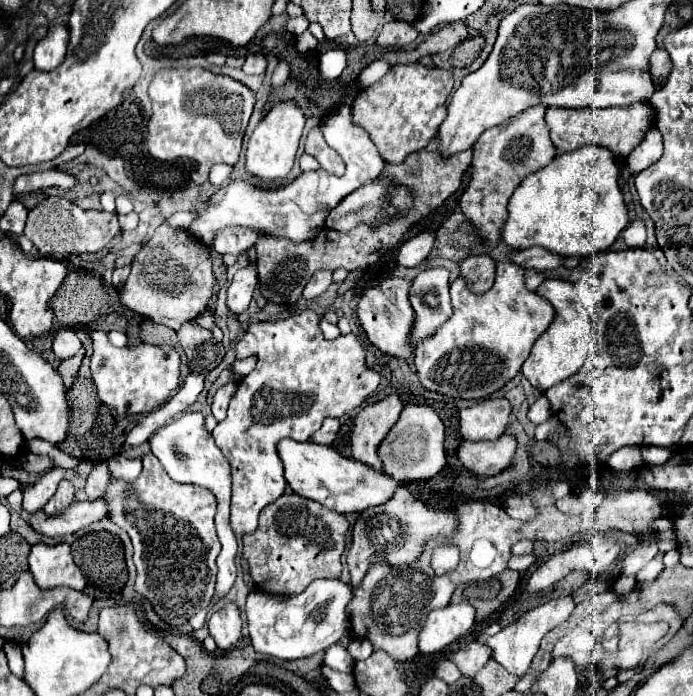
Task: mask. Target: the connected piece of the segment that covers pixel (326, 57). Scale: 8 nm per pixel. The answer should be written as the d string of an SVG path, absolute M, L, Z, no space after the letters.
M332 48L332 50L324 52L322 58L320 58L320 74L322 74L322 80L324 82L336 80L344 72L346 64L348 64L348 56L346 56L346 50L344 48Z

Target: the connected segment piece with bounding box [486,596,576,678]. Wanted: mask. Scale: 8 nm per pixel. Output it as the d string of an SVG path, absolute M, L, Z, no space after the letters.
M564 596L564 598L556 598L556 600L550 600L538 608L532 608L528 612L524 612L516 622L508 624L506 628L502 628L498 634L490 636L486 640L486 646L492 650L492 660L496 660L500 666L504 666L510 674L522 678L528 668L530 668L530 662L532 658L536 656L538 648L540 648L540 642L542 638L556 626L560 626L568 616L570 612L574 610L574 600L570 596Z

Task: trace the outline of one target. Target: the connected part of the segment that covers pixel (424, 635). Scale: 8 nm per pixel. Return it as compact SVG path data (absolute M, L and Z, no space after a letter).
M468 602L448 604L446 608L432 610L418 634L418 650L434 654L448 648L456 638L470 632L474 626L474 606Z

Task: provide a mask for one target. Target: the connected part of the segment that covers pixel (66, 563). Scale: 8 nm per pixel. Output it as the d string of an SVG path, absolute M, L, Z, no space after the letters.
M36 544L28 556L30 572L40 588L68 586L74 590L86 588L86 578L82 570L74 564L68 544Z

